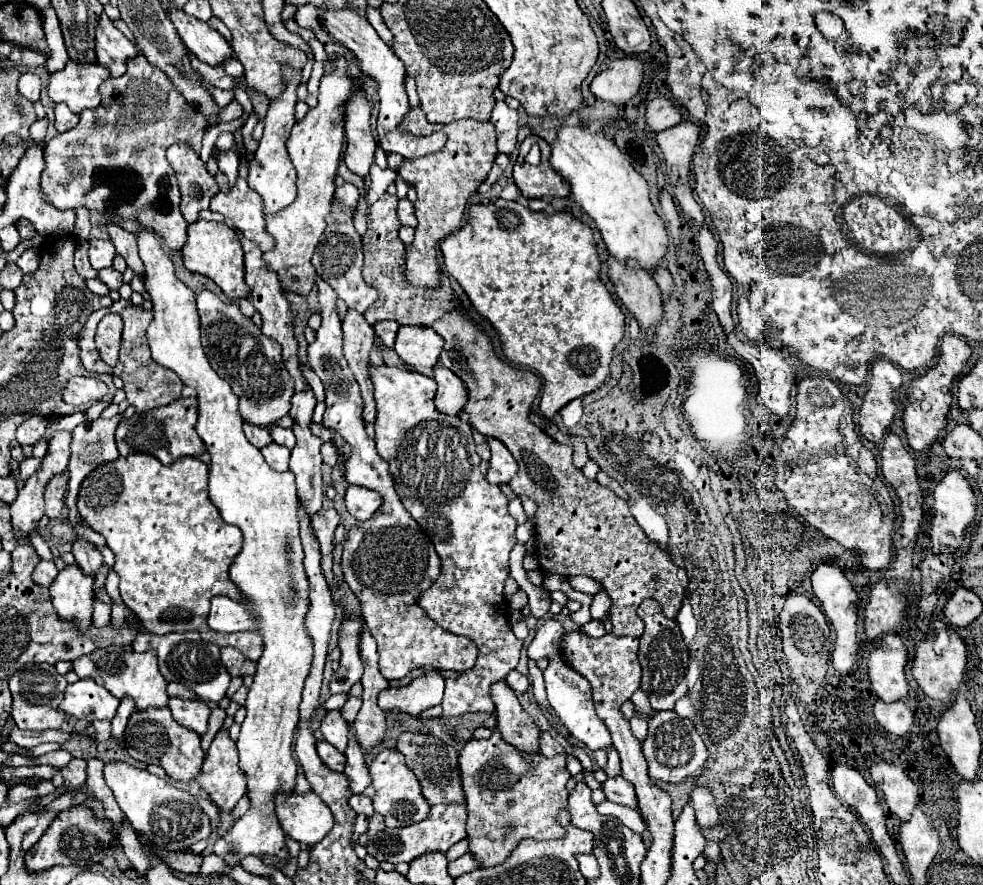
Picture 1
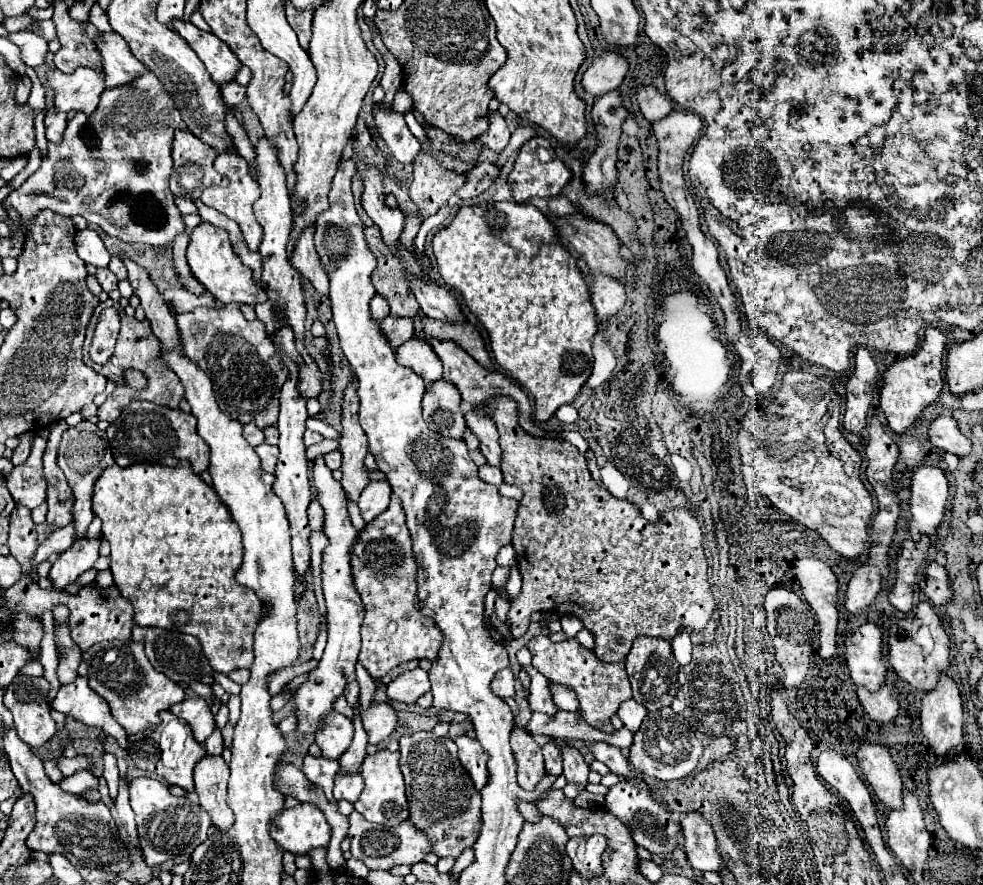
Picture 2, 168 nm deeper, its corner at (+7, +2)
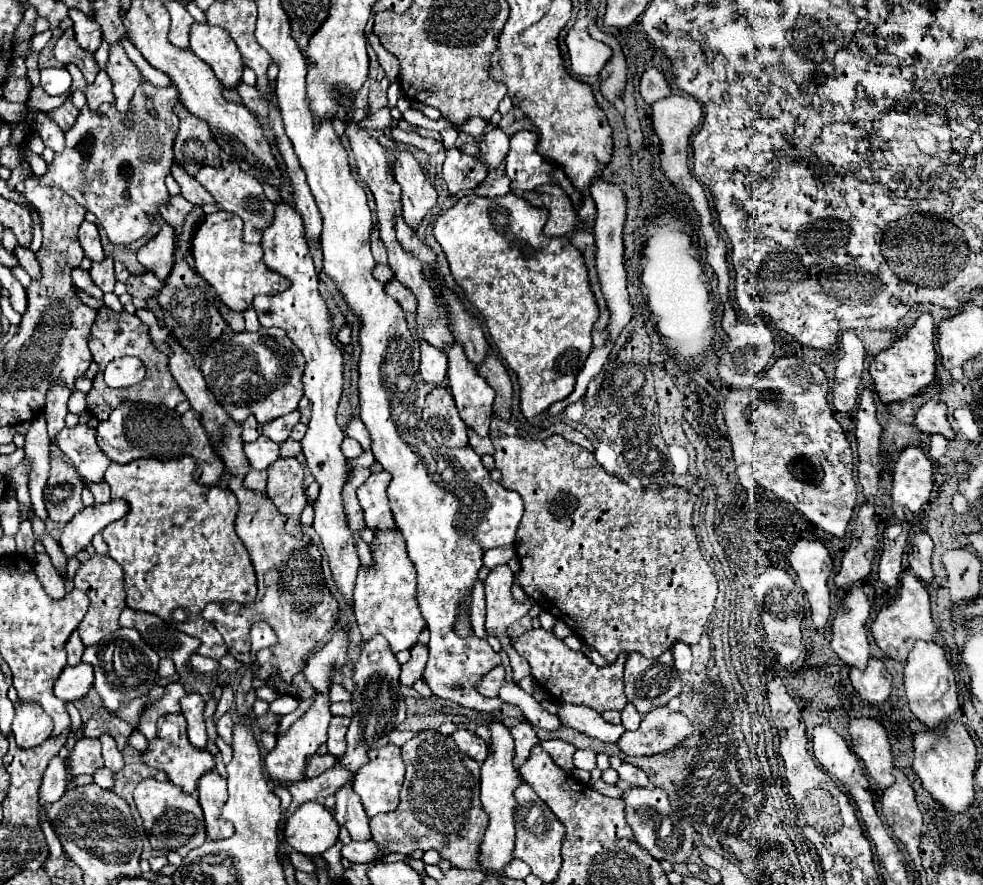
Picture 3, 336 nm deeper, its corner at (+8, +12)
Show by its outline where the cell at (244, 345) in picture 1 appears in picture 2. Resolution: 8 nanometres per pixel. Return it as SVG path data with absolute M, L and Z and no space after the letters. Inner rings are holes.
M237 304L195 308L193 312L177 314L175 320L181 328L185 354L211 374L221 410L237 418L241 424L255 422L261 430L273 426L279 414L279 390L289 372L267 338L265 326L259 320L245 320Z

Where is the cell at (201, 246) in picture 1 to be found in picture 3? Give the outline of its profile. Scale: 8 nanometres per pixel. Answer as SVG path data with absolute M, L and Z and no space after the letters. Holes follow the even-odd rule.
M220 210L204 218L192 238L192 256L196 260L196 272L210 282L230 310L244 312L252 306L256 294L278 294L288 288L288 278L264 266L262 246L252 246L242 240L242 220L232 212Z

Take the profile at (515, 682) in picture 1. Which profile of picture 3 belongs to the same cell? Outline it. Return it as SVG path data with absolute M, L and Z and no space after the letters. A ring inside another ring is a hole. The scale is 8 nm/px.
M496 666L492 668L488 674L484 674L484 678L480 680L480 686L478 686L478 692L482 696L498 696L498 690L504 682L504 666Z

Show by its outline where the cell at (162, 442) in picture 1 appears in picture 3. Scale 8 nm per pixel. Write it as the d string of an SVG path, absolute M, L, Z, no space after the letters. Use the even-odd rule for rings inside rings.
M124 402L118 406L106 422L100 422L96 428L96 442L104 454L118 464L128 464L138 458L154 458L154 460L178 460L182 456L192 456L196 460L196 482L202 486L218 486L220 476L224 472L224 462L214 452L210 438L200 422L200 416L194 410L186 414L178 414L176 410L168 410L166 406L152 404L132 404Z

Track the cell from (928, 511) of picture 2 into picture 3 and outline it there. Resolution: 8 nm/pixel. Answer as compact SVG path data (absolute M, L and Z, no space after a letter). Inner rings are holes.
M906 446L892 470L892 508L900 512L904 506L912 512L920 512L920 508L930 500L932 494L932 462L918 446Z

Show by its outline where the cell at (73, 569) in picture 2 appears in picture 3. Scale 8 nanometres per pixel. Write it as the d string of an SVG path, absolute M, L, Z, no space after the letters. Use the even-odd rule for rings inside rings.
M110 500L108 504L94 504L80 510L80 514L76 514L76 518L72 518L72 522L68 522L62 530L60 546L64 554L72 556L84 550L94 534L102 532L110 522L126 516L128 510L130 508L124 500Z

